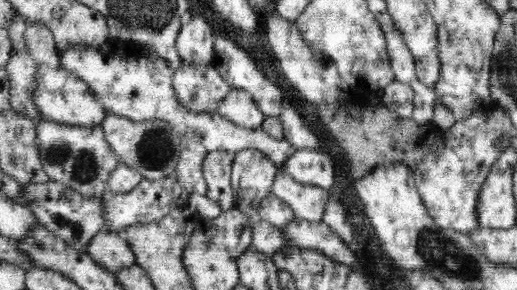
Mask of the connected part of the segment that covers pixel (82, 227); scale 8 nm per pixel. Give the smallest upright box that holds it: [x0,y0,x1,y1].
[25,181,105,252]

